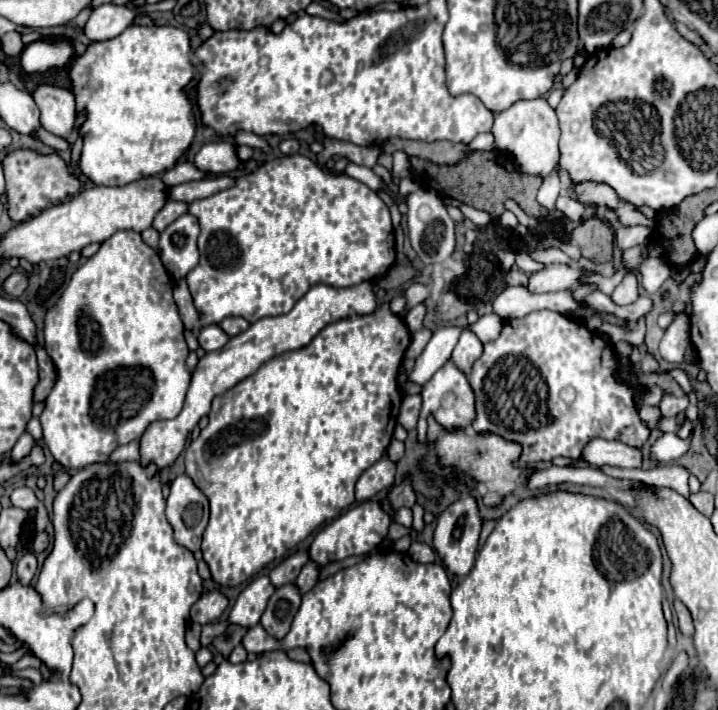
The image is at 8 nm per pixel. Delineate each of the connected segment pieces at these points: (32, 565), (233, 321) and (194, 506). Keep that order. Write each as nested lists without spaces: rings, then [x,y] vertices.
[[[26,553],[20,557],[20,561],[16,563],[16,573],[18,573],[18,579],[22,585],[30,585],[36,577],[36,569],[38,569],[38,561],[36,561],[36,555],[32,553]]]
[[[226,317],[226,319],[220,323],[220,327],[222,327],[230,337],[246,331],[248,325],[250,325],[250,323],[248,323],[246,319],[242,319],[242,317]]]
[[[188,475],[174,479],[166,499],[166,519],[174,529],[174,541],[188,551],[198,551],[208,525],[208,499]]]

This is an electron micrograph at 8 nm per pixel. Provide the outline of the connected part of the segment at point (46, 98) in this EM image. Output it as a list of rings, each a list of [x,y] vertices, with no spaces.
[[[38,85],[32,93],[38,109],[40,123],[46,131],[68,137],[76,121],[76,99],[70,89],[60,89],[52,85]]]

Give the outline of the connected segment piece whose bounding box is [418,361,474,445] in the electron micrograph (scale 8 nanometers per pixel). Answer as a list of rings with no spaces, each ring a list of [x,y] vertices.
[[[448,361],[442,369],[438,369],[434,373],[434,377],[422,387],[422,411],[420,411],[420,421],[418,421],[418,439],[422,445],[428,445],[426,439],[426,417],[428,413],[434,415],[434,419],[446,427],[460,427],[466,429],[472,423],[474,417],[474,393],[472,387],[468,385],[468,377],[464,373],[460,373],[460,369],[456,369],[456,365],[452,361]]]

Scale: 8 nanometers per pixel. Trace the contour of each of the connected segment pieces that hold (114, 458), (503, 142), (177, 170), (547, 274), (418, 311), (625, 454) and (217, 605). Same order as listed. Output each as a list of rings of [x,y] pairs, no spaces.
[[[132,441],[128,445],[120,445],[116,447],[110,457],[106,459],[106,463],[124,463],[124,461],[138,461],[140,453],[138,453],[138,441]]]
[[[544,97],[518,101],[510,109],[506,109],[504,113],[498,113],[494,127],[492,127],[492,133],[496,137],[496,147],[508,155],[512,153],[512,157],[522,167],[522,171],[526,171],[530,175],[548,177],[552,171],[558,169],[560,127],[558,127],[556,111],[548,105],[548,101]]]
[[[182,161],[182,163],[176,163],[172,169],[168,169],[160,179],[166,185],[180,185],[180,183],[202,179],[202,177],[208,177],[208,175],[204,175],[202,171],[198,171],[190,161]]]
[[[548,265],[542,271],[536,271],[528,277],[528,291],[532,293],[548,293],[548,291],[562,291],[568,289],[572,295],[582,301],[588,293],[596,289],[596,285],[580,283],[582,275],[590,275],[580,267],[568,265]]]
[[[416,305],[406,317],[404,317],[404,323],[410,331],[416,331],[422,327],[422,319],[424,319],[424,313],[426,313],[426,307],[424,305]]]
[[[606,439],[590,441],[584,447],[582,459],[592,467],[600,467],[600,465],[614,465],[614,467],[626,467],[626,469],[642,467],[640,449],[620,441],[606,441]]]
[[[214,589],[196,601],[196,605],[190,611],[190,619],[198,621],[200,625],[212,623],[224,613],[226,605],[228,605],[228,599],[218,589]]]

